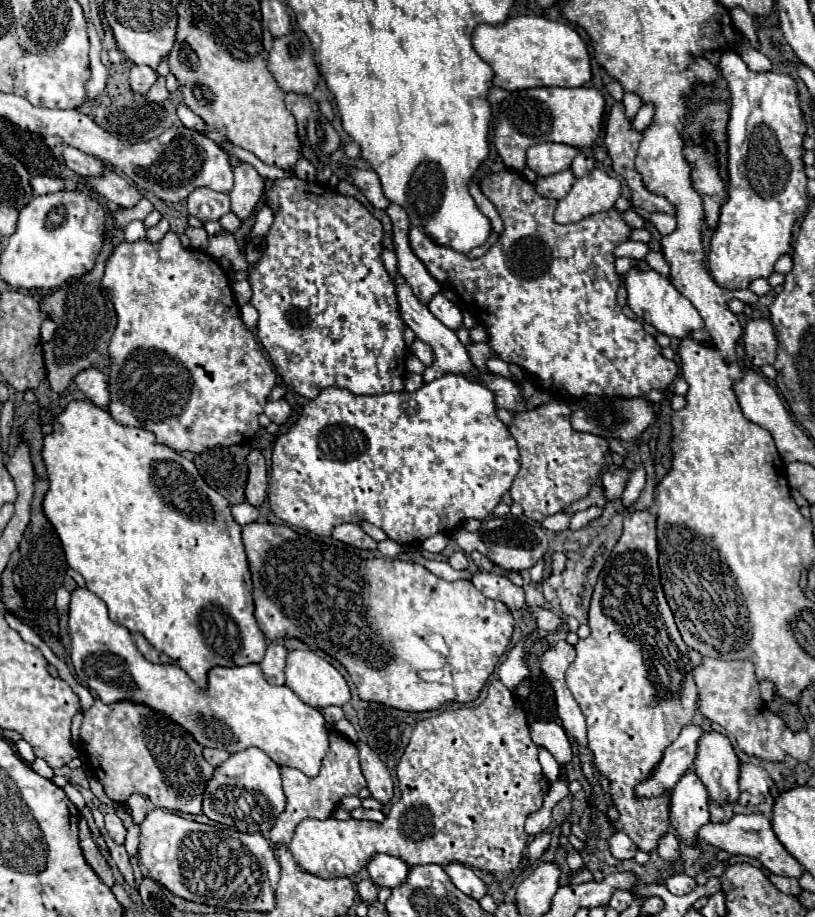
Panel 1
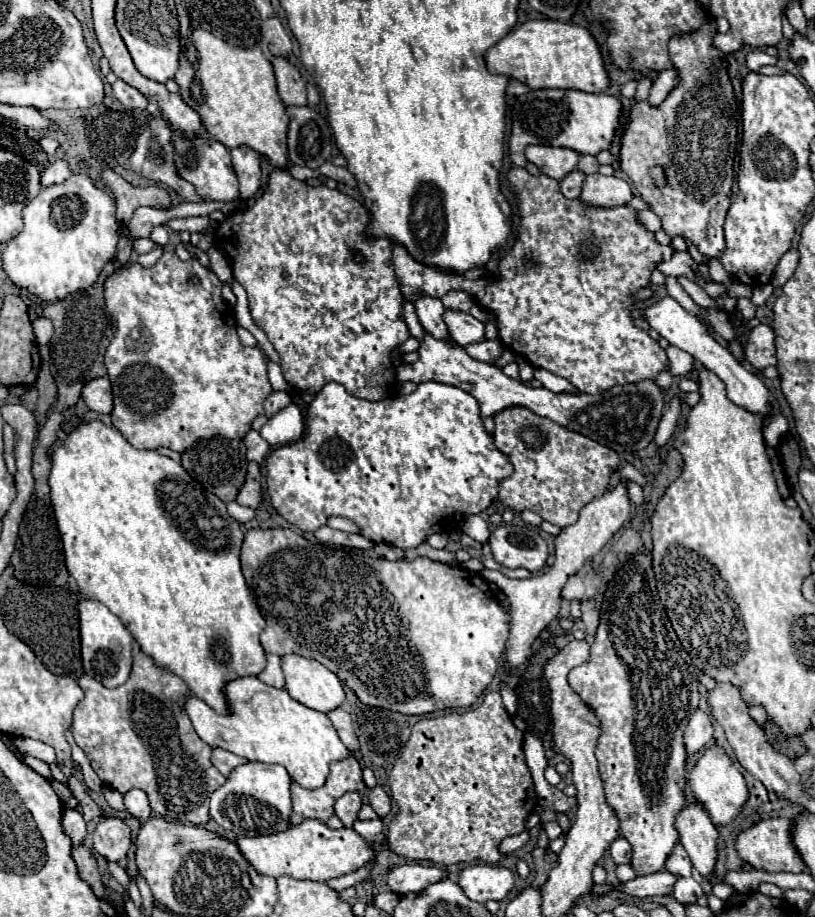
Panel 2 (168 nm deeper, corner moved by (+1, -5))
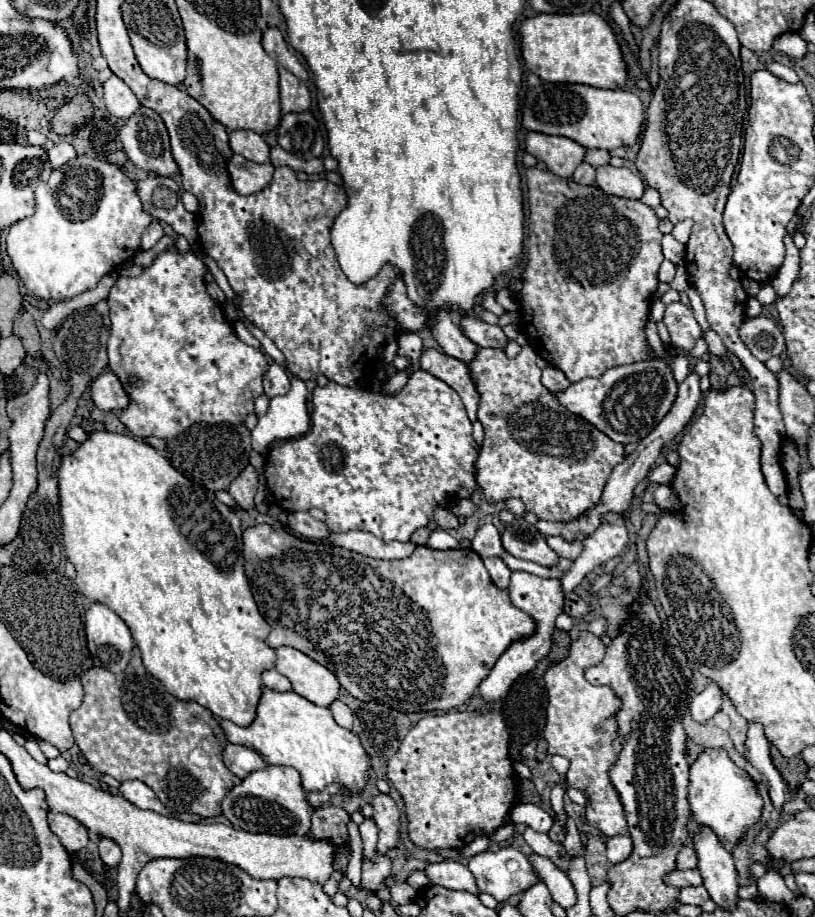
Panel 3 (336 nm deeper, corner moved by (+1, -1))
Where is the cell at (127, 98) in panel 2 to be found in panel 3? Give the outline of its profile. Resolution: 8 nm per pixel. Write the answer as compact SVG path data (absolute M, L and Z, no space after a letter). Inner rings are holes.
M115 75L103 83L103 89L105 89L105 105L113 117L129 119L141 107L135 93Z

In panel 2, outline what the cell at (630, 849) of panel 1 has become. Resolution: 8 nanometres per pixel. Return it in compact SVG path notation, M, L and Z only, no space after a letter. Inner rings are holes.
M619 837L611 843L611 859L615 865L621 865L621 863L631 863L631 845L625 837Z

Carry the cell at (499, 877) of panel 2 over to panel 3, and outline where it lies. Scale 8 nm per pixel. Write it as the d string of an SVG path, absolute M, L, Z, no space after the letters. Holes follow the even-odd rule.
M501 847L499 851L479 853L479 855L471 857L471 861L469 861L467 867L469 867L469 871L475 875L479 893L489 893L489 895L493 895L497 901L507 901L511 895L521 893L521 891L529 889L533 883L539 881L539 877L533 875L533 869L531 869L529 861L525 859L525 855L519 853L519 851L513 849L513 847Z

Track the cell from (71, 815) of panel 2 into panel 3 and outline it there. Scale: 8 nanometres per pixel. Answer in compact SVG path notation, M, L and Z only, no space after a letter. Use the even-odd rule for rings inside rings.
M49 813L47 817L51 831L59 837L59 841L65 845L69 853L75 853L89 843L89 831L73 817L65 813Z

